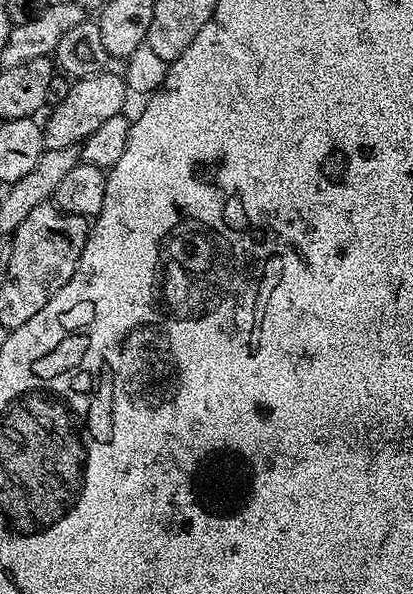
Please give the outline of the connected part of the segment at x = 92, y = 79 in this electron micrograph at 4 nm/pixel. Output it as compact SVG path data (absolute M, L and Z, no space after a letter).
M103 70L95 76L89 76L83 80L74 80L71 83L68 95L64 102L53 105L49 109L50 117L44 120L44 135L46 147L52 153L58 152L61 148L70 148L81 145L83 140L88 139L92 134L96 134L96 129L108 122L108 118L123 115L128 97L128 89L125 79L118 76L111 70Z

